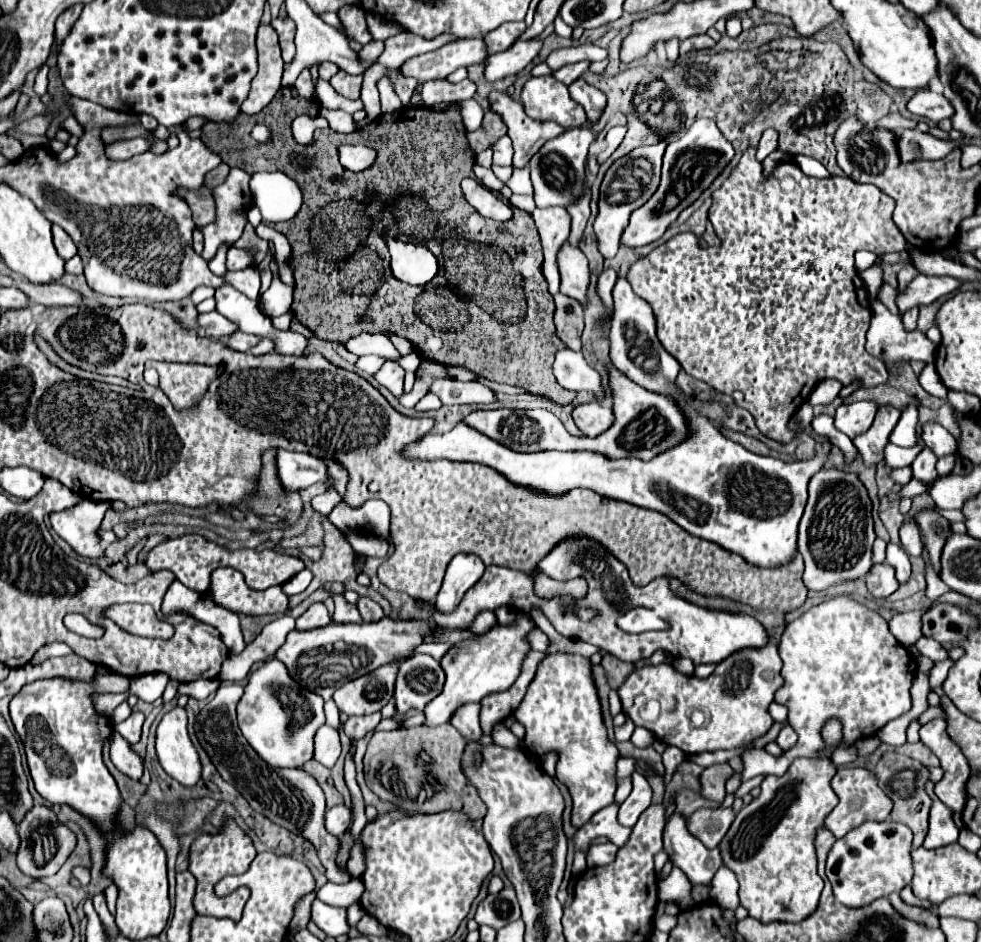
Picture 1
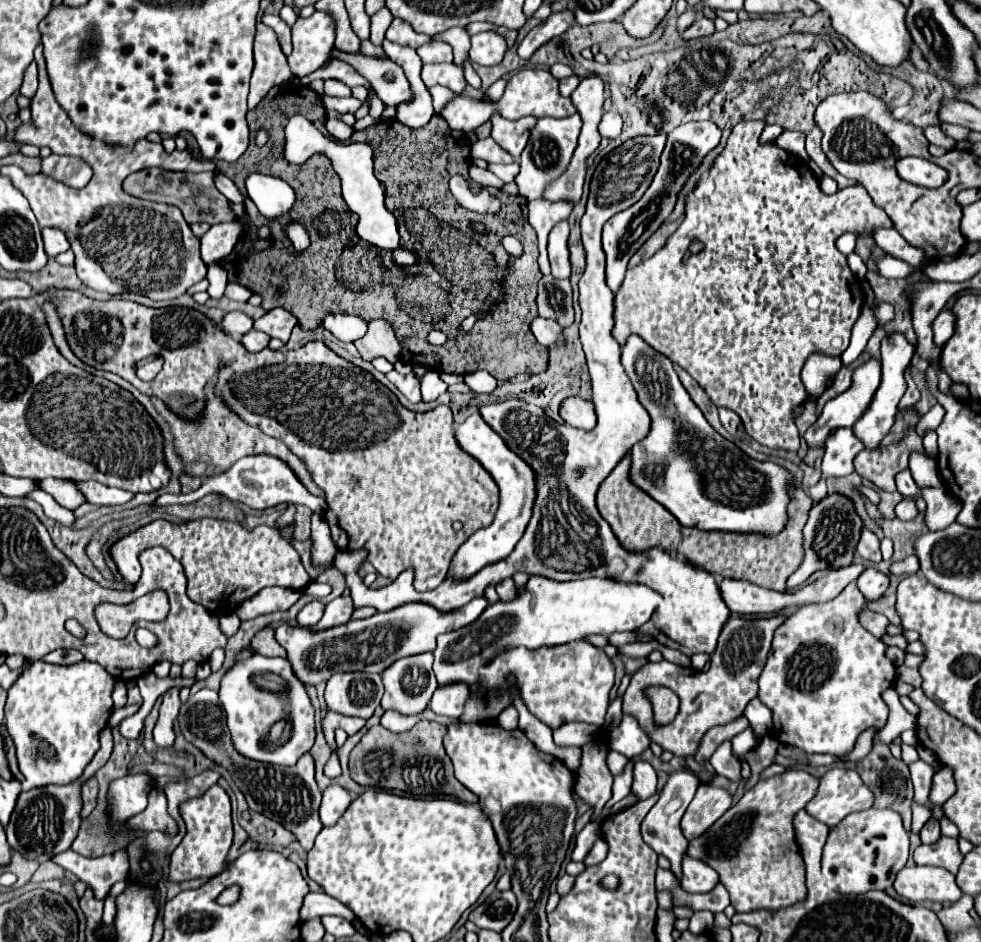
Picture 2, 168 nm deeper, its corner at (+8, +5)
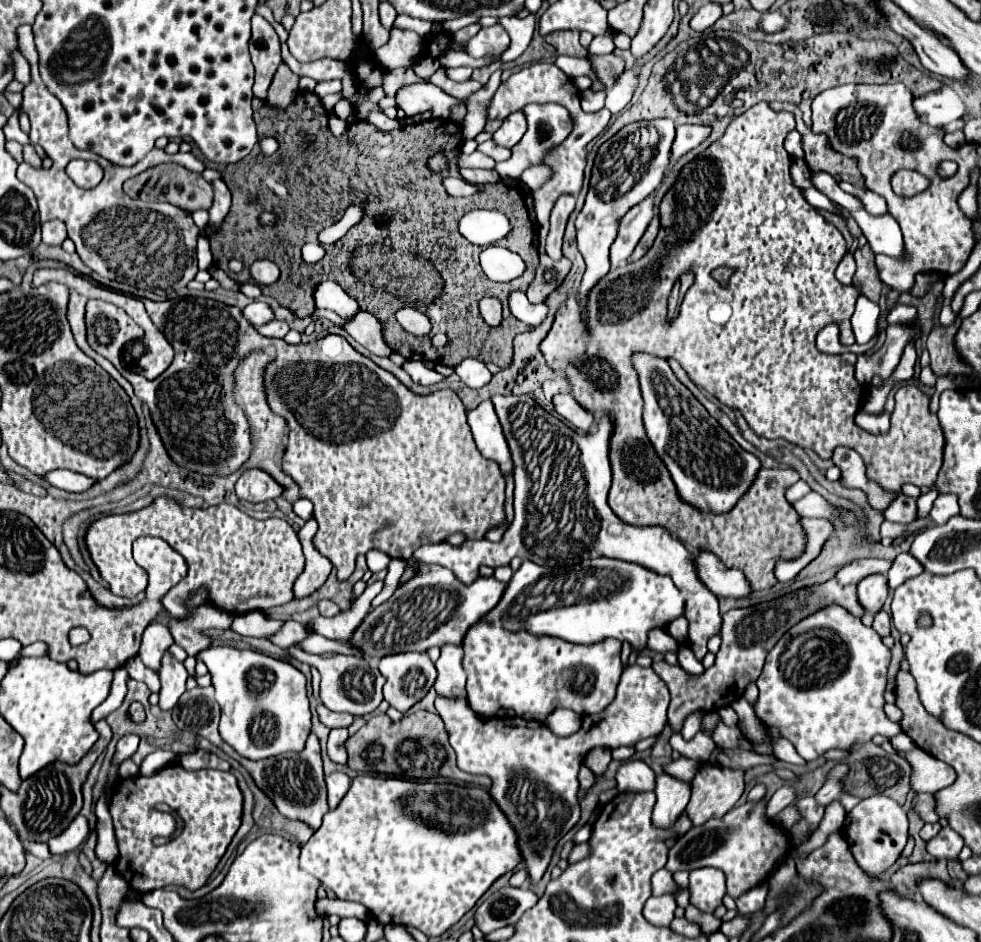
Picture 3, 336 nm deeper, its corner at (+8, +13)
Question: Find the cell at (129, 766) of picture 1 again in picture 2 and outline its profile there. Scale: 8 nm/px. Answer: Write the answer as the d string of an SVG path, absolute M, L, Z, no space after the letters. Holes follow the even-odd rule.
M147 773L127 774L109 785L107 813L115 825L125 823L129 817L147 807L147 793L153 789L153 777Z

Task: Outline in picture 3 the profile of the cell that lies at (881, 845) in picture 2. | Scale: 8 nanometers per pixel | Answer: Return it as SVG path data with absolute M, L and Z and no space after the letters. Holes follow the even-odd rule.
M873 795L869 799L863 799L855 809L851 809L845 815L841 835L847 841L849 851L853 853L857 865L869 875L879 875L897 861L907 843L909 835L907 813L901 805L897 805L897 801L885 795Z

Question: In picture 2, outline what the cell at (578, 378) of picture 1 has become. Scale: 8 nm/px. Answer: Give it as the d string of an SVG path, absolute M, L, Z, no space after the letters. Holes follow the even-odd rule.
M537 317L537 321L531 323L531 331L543 347L557 343L557 339L561 335L561 327L557 325L557 321L549 321L549 319L543 319L543 317Z

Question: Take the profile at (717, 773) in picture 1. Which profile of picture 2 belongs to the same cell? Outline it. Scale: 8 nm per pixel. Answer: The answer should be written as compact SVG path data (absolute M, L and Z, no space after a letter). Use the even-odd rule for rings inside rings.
M739 717L739 719L735 719L735 721L727 723L727 725L711 727L711 729L703 735L703 739L701 739L701 743L699 743L699 749L697 749L697 753L695 753L695 759L697 759L697 761L707 761L723 741L733 739L737 733L745 731L747 727L749 727L747 717Z

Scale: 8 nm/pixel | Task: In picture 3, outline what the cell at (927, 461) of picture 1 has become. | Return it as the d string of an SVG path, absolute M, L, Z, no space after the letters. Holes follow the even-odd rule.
M941 493L935 503L933 503L933 509L929 513L931 521L935 525L945 525L953 515L959 513L959 505L957 505L957 497L953 493Z

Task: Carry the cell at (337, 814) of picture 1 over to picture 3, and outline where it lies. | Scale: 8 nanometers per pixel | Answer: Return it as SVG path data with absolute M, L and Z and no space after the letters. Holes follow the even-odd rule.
M337 771L337 773L331 773L329 777L325 777L325 781L327 781L329 809L335 809L335 807L341 803L341 799L345 797L345 793L349 791L349 787L351 787L351 779L349 779L345 773Z

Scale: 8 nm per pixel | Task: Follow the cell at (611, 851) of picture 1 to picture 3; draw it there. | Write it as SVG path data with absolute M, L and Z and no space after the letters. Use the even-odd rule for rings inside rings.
M589 841L579 843L579 845L575 845L575 849L573 849L573 851L571 851L571 855L569 855L569 863L583 861L585 857L589 857L589 853L591 853L591 845L589 845Z

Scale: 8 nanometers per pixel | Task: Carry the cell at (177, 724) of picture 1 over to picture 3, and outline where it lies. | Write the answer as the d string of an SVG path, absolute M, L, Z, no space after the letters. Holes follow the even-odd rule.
M169 653L163 657L163 665L159 669L161 677L161 691L159 691L159 707L173 709L179 697L185 693L185 681L189 677L183 663L173 659Z

